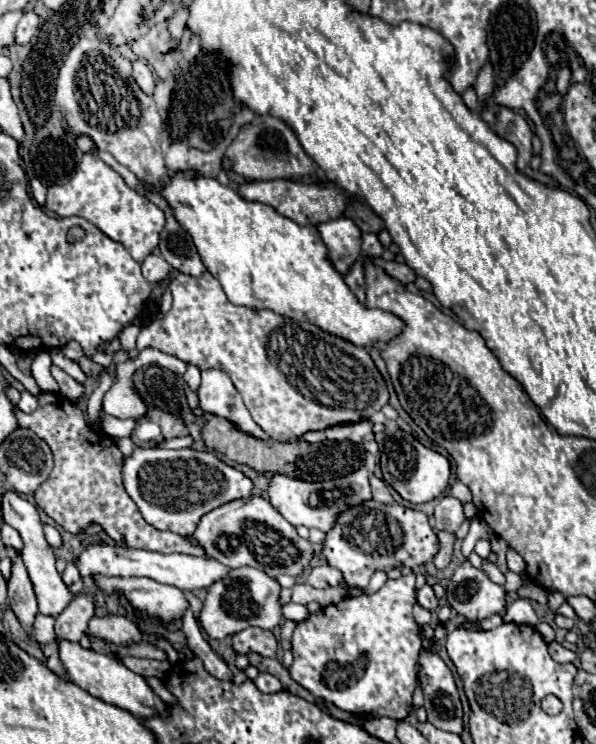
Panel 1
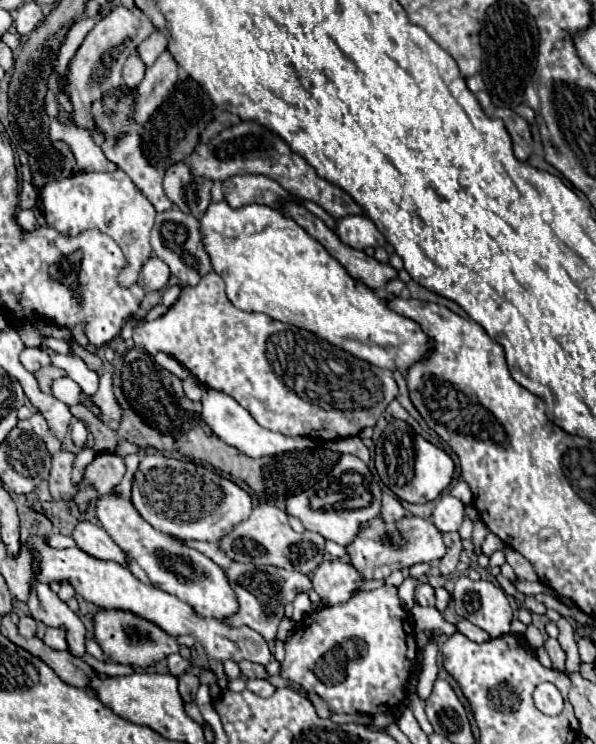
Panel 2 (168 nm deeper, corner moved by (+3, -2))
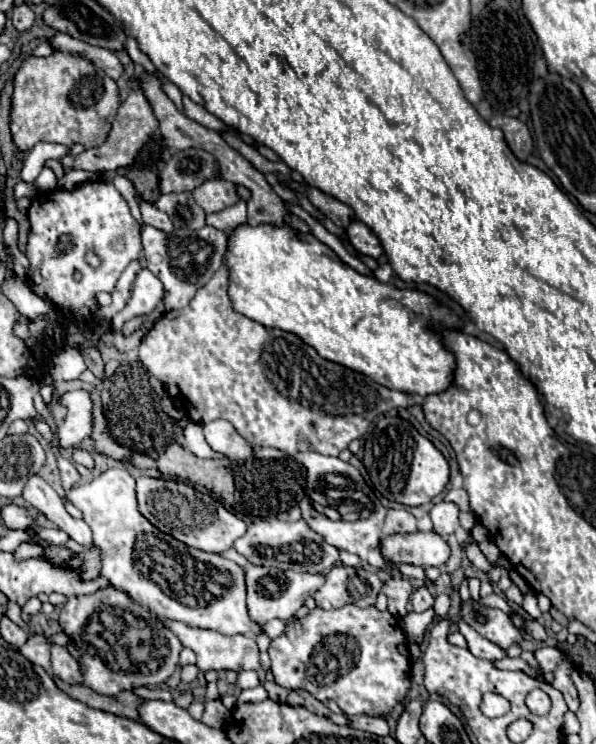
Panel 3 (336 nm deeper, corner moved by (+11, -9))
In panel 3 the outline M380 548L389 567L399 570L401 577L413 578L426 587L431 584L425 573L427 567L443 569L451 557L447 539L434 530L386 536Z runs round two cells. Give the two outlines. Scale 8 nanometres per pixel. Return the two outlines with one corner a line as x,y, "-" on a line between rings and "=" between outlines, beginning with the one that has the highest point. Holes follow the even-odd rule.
433,531
394,534
384,537
380,545
383,559
394,563
427,567
444,567
451,557
447,539
=
388,560
386,563
392,569
399,570
401,577
408,579
413,578
416,581
420,581
420,583
426,587
431,584
431,580
427,578
427,574
425,573
426,569
423,566
415,564
394,563

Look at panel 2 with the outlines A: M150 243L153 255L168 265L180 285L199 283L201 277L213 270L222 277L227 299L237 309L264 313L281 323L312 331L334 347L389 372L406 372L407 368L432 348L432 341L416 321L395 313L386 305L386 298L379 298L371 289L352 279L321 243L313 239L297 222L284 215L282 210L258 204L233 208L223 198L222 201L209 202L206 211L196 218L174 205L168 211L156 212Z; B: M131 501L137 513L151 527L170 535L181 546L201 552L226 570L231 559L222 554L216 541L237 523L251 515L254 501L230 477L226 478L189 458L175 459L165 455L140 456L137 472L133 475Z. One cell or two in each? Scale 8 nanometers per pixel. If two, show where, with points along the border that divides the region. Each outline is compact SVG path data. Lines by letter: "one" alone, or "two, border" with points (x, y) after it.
A: two, border (198, 218), (199, 239), (204, 251), (208, 255), (212, 269)
B: two, border (174, 538), (195, 540), (215, 542)

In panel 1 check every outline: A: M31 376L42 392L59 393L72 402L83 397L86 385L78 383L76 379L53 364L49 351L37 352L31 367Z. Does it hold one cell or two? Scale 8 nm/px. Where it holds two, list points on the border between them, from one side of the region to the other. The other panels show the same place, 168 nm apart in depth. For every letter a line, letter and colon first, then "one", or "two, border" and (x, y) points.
A: two, border (52, 363), (50, 365), (51, 376), (59, 387), (60, 393)

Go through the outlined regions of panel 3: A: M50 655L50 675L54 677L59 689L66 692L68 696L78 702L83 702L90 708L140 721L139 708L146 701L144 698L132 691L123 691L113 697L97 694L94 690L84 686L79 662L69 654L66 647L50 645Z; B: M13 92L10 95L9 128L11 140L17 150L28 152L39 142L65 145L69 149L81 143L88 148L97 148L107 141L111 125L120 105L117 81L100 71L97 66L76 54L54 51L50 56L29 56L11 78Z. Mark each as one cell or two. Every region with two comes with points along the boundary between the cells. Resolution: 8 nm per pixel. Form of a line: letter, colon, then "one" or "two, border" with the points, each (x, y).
A: two, border (54, 677), (58, 677), (71, 685), (83, 685)
B: one

